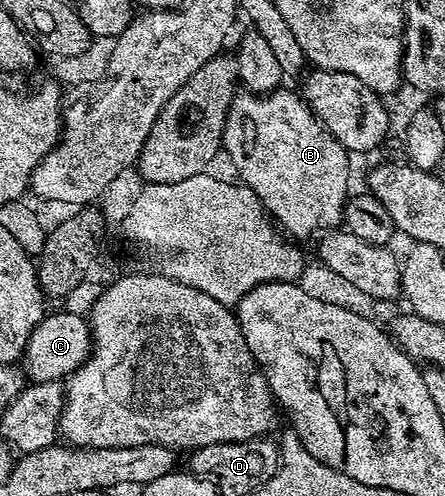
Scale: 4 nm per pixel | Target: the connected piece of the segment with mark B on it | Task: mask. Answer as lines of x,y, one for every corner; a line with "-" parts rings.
280,88
269,94
236,93
231,101
231,113
225,120
222,149
231,157
236,172
243,177
240,178
242,185
254,192
264,211
280,227
283,225
282,229
288,235
291,233
292,239
334,231
342,223
343,207
349,197
347,181
351,178
351,170
347,167
349,152
329,133
319,121
318,114
296,91
294,94
291,90

